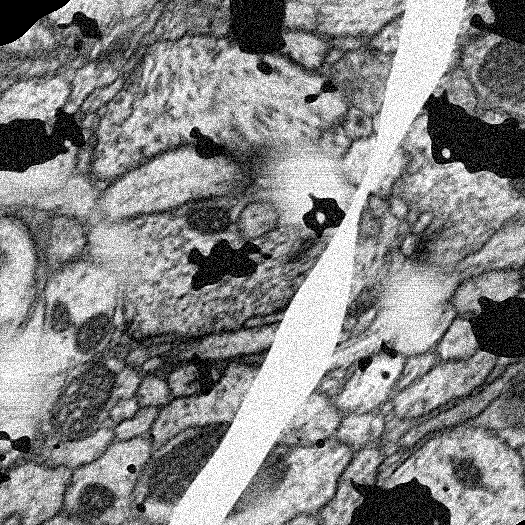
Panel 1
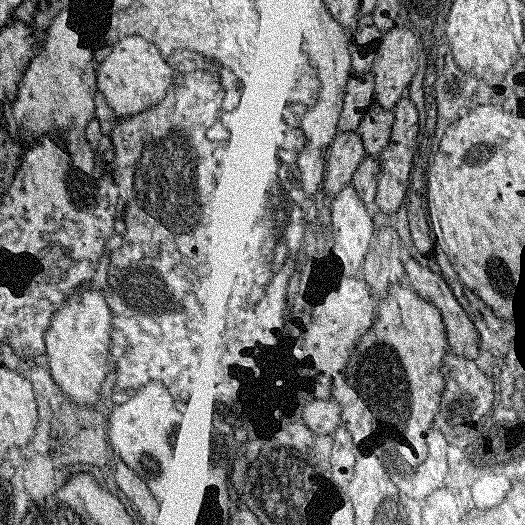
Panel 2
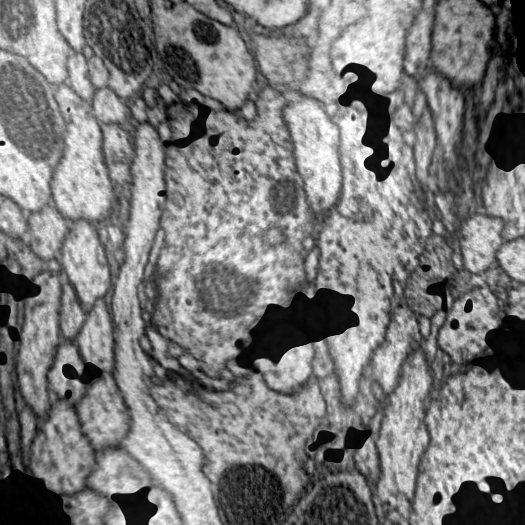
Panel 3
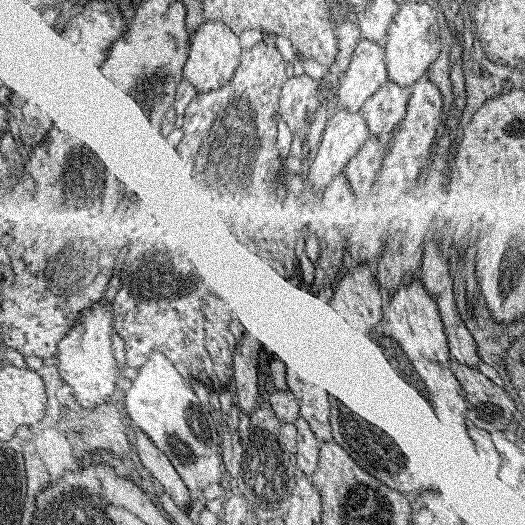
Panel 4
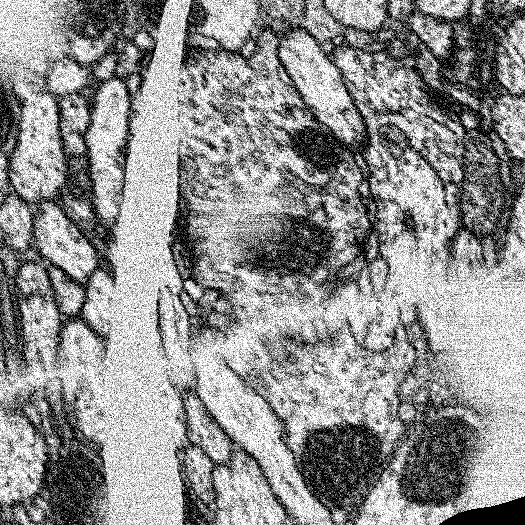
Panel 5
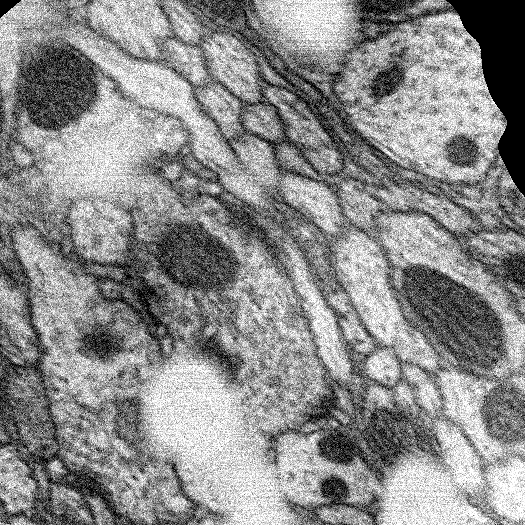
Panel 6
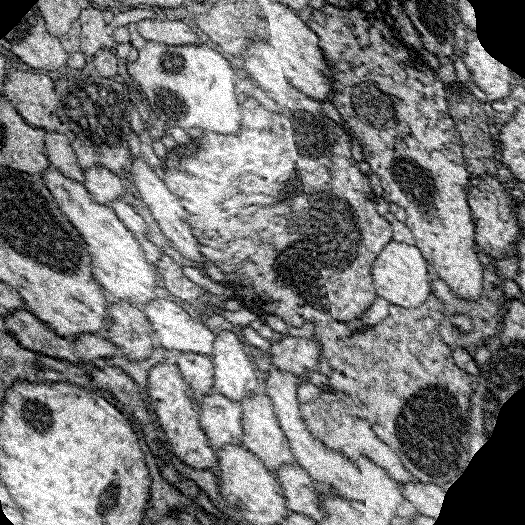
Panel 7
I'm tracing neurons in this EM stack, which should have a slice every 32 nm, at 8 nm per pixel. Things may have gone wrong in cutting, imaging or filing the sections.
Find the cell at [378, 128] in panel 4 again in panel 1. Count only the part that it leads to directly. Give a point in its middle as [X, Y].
[463, 338]

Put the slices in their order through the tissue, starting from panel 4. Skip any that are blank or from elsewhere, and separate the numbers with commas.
4, 7, 2, 6, 5, 3, 1

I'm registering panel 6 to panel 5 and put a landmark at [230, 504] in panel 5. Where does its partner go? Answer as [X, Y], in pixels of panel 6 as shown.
[140, 3]

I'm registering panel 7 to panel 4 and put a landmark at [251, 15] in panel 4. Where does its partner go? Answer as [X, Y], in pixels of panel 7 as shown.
[393, 335]

